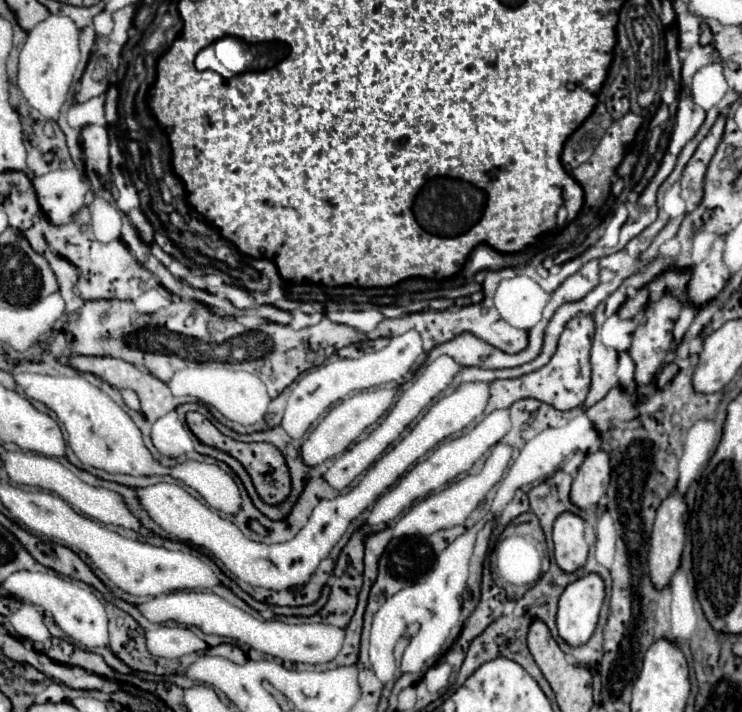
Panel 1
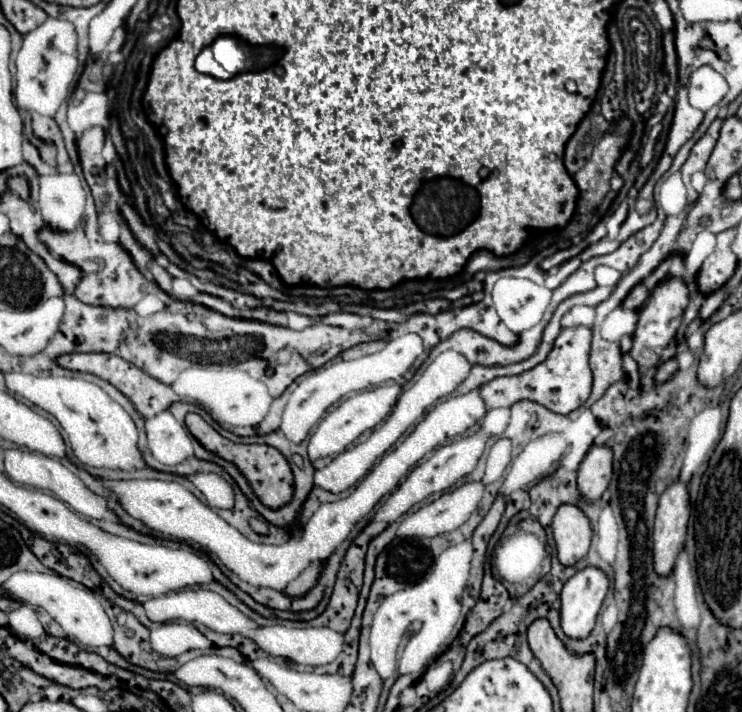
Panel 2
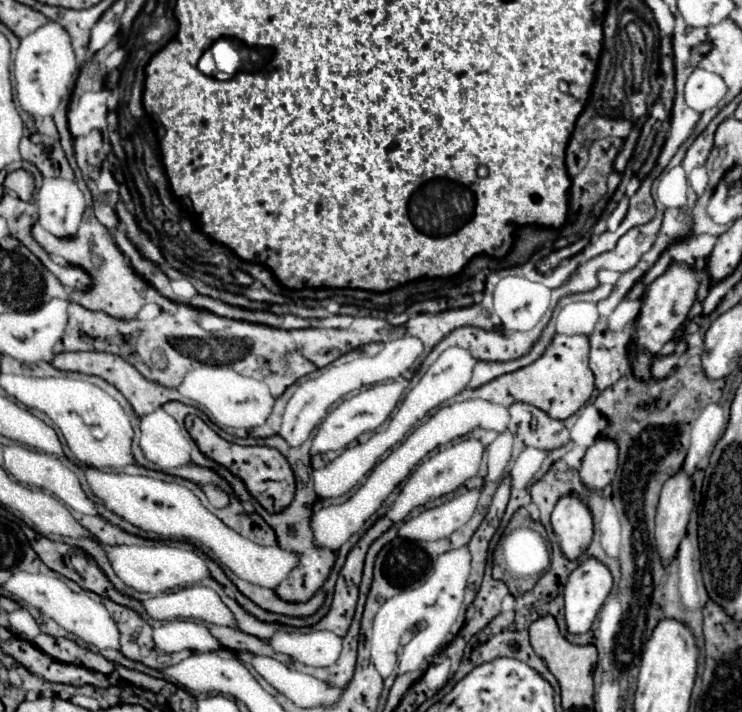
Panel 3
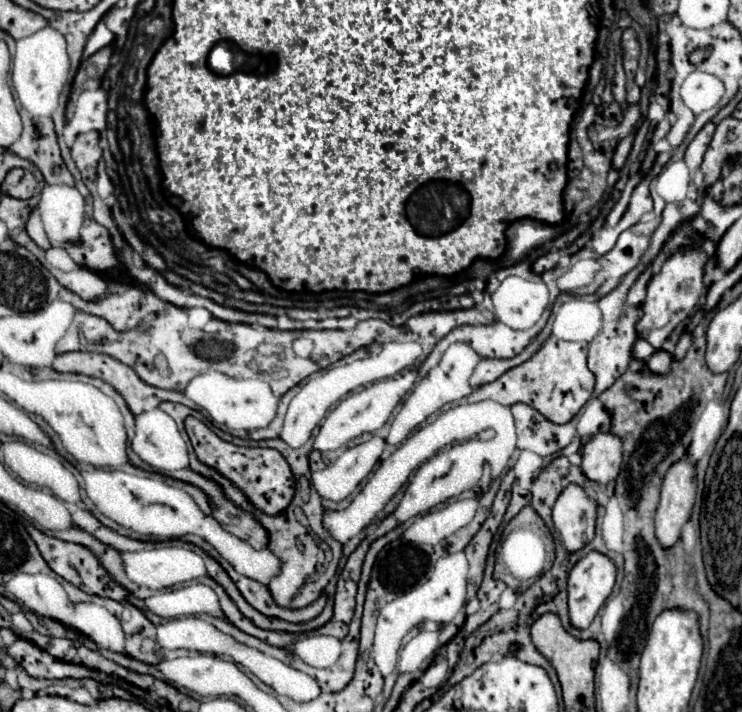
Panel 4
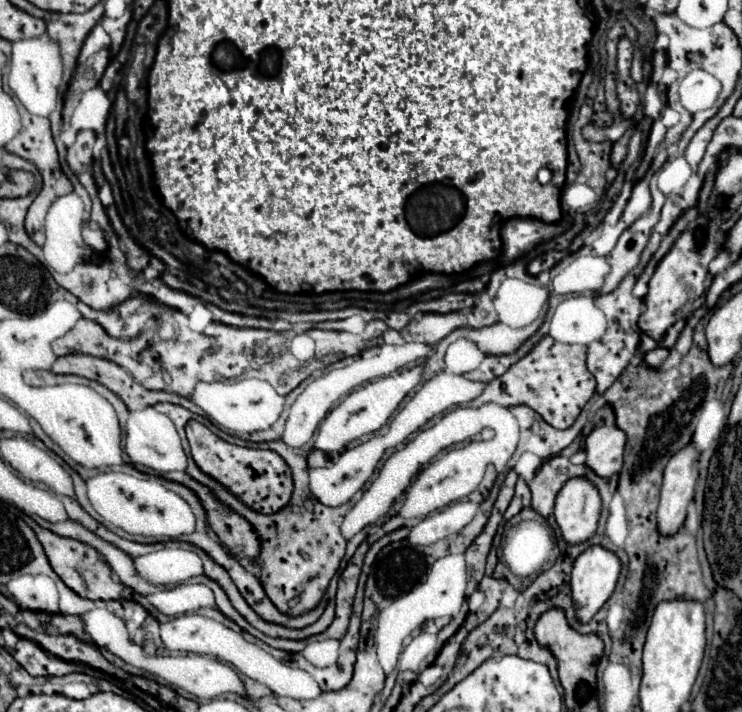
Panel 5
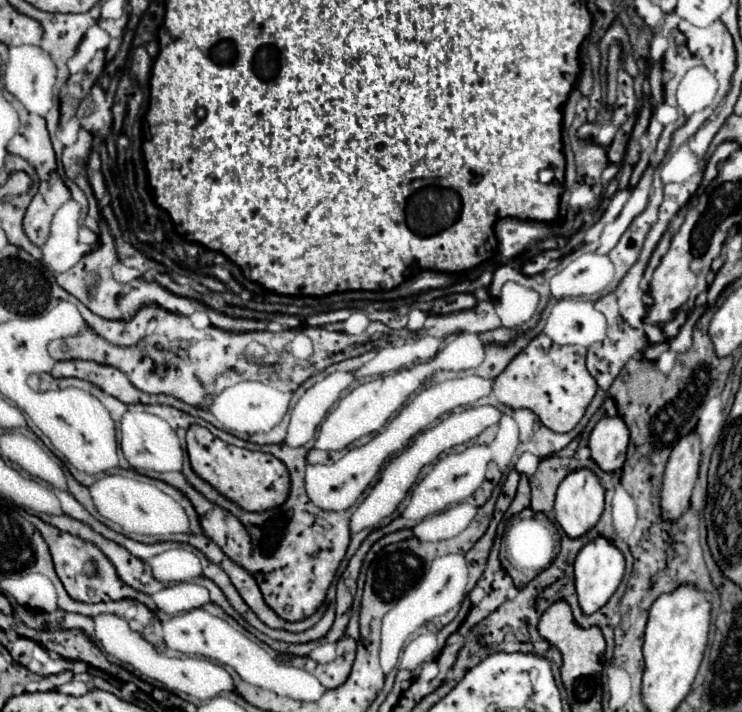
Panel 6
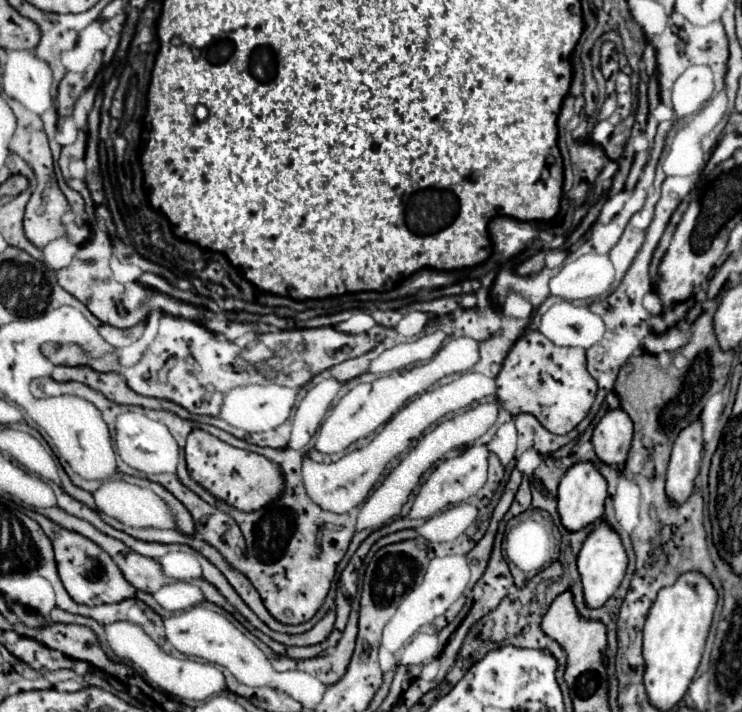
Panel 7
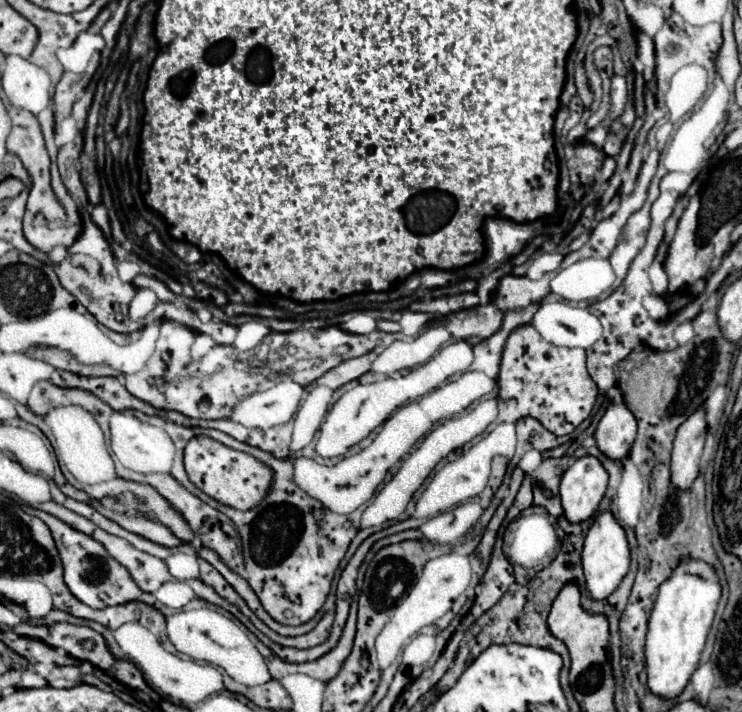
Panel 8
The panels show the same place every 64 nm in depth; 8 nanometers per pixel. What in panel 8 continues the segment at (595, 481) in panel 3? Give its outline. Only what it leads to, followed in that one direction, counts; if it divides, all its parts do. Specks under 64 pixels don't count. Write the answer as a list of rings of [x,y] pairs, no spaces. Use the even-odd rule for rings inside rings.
[[[626,404],[610,406],[594,432],[596,446],[610,460],[622,460],[628,456],[630,446],[636,438],[636,418],[628,412]]]

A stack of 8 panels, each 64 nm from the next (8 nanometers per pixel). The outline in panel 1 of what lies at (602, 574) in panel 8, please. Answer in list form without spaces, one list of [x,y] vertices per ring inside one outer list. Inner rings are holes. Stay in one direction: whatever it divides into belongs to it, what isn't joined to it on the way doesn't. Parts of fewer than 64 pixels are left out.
[[[586,574],[584,578],[568,584],[560,596],[556,614],[560,638],[570,646],[586,644],[598,624],[602,602],[604,582],[598,574]]]

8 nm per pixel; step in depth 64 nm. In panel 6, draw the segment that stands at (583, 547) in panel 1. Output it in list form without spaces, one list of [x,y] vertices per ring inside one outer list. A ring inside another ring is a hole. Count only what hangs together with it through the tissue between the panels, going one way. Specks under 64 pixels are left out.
[[[586,468],[568,474],[554,504],[554,516],[568,538],[580,538],[596,526],[604,510],[604,488],[600,480]]]

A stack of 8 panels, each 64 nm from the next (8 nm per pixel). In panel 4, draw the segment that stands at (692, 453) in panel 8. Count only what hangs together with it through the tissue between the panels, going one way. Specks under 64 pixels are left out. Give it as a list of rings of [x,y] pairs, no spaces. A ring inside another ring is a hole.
[[[688,458],[678,460],[664,476],[662,496],[656,510],[656,538],[662,548],[670,548],[680,540],[682,526],[690,518],[696,498],[694,466]]]

